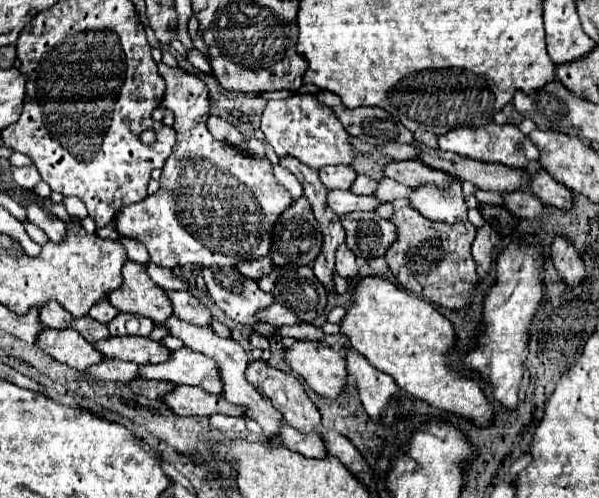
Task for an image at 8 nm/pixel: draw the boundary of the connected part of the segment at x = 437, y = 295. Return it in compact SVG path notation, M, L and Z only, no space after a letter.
M404 207L392 215L392 223L398 227L398 239L386 253L386 263L400 285L416 293L418 297L432 301L434 305L448 309L462 309L470 305L470 295L478 283L476 263L470 255L470 245L476 237L472 223L440 223L428 221L416 209Z

